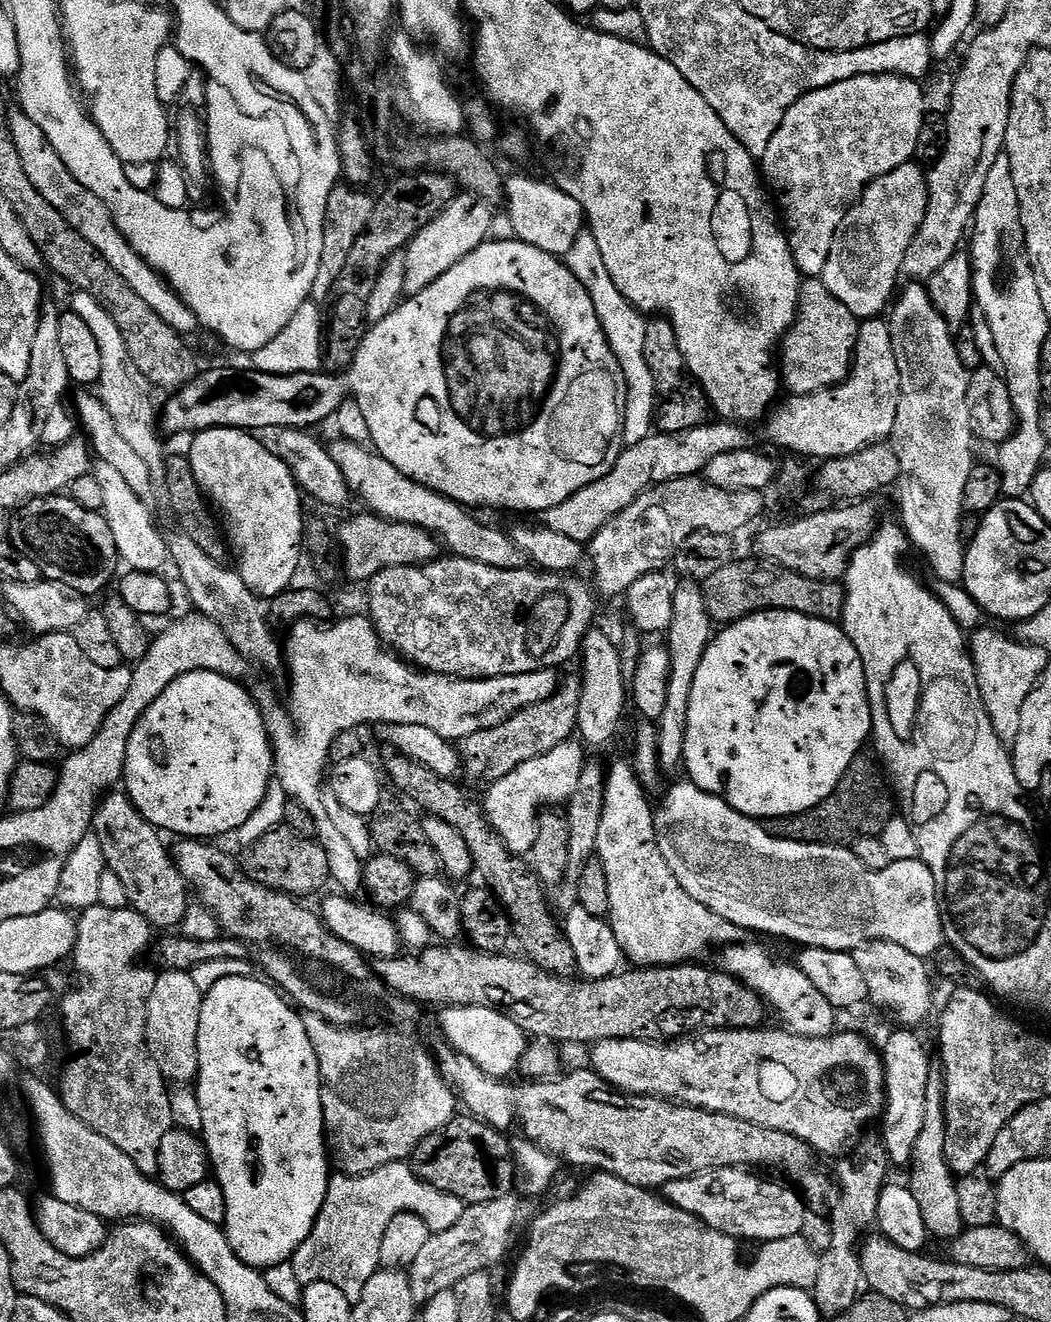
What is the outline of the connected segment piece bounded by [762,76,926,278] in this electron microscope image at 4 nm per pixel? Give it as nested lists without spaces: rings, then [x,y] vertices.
[[[859,76],[808,92],[786,110],[782,126],[774,130],[774,138],[770,138],[770,146],[766,146],[762,176],[770,192],[772,187],[771,195],[801,277],[823,277],[830,246],[834,246],[834,238],[849,210],[873,182],[915,157],[912,155],[920,144],[926,120],[924,91],[917,81],[907,76]]]

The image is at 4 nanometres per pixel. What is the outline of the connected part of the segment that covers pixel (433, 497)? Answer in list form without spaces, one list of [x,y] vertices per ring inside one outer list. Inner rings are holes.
[[[336,438],[336,441],[330,444],[330,451],[334,462],[338,462],[338,470],[342,470],[349,489],[364,499],[364,504],[368,507],[365,509],[371,515],[380,516],[384,520],[393,520],[399,524],[425,528],[435,535],[447,551],[449,548],[449,553],[460,556],[463,560],[482,562],[486,566],[502,570],[525,567],[524,551],[512,541],[511,535],[475,520],[472,517],[475,515],[465,505],[437,492],[431,492],[426,486],[402,475],[390,462],[365,445]]]

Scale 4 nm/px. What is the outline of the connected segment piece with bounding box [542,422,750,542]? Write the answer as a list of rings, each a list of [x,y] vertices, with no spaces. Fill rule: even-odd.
[[[709,422],[694,430],[669,432],[647,436],[638,446],[627,446],[621,451],[614,466],[598,482],[590,482],[578,494],[550,506],[542,514],[543,527],[554,530],[554,534],[566,534],[581,542],[590,542],[626,506],[630,506],[643,492],[649,492],[668,480],[680,480],[683,476],[700,476],[706,465],[718,458],[718,454],[749,447],[748,436],[736,422]]]

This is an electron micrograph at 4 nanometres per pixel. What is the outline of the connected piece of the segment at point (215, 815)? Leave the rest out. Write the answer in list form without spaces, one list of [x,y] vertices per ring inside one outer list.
[[[191,672],[170,682],[146,714],[142,714],[138,726],[134,726],[126,750],[122,784],[132,805],[157,830],[173,832],[176,838],[212,838],[208,836],[235,833],[242,822],[258,810],[273,780],[272,745],[253,693],[248,693],[231,676],[217,672]]]

